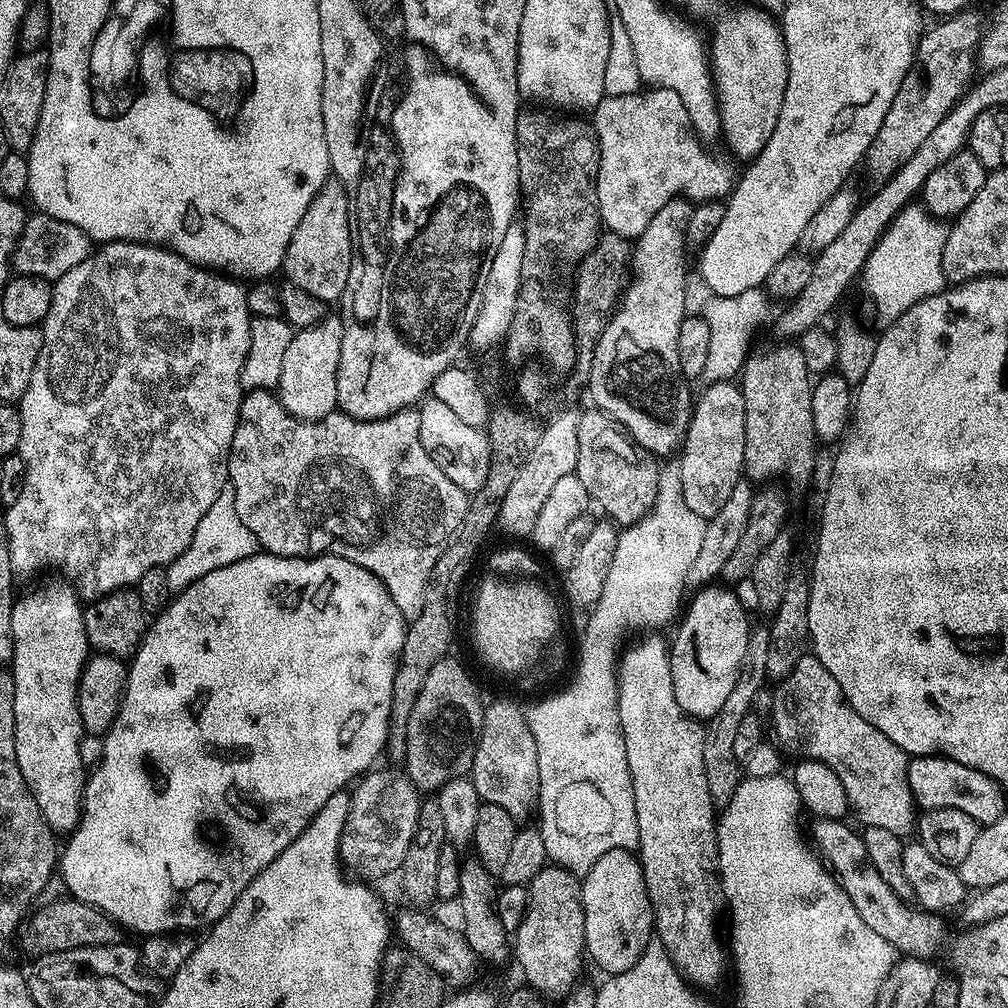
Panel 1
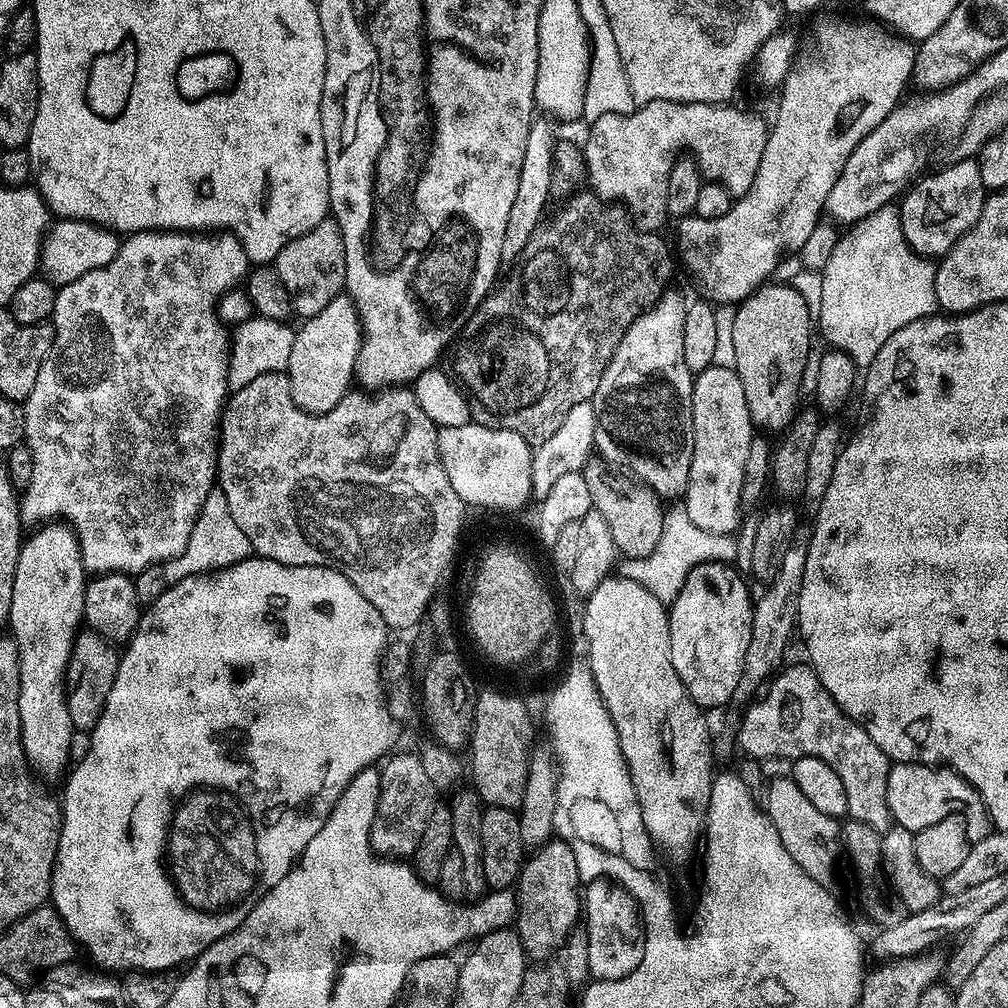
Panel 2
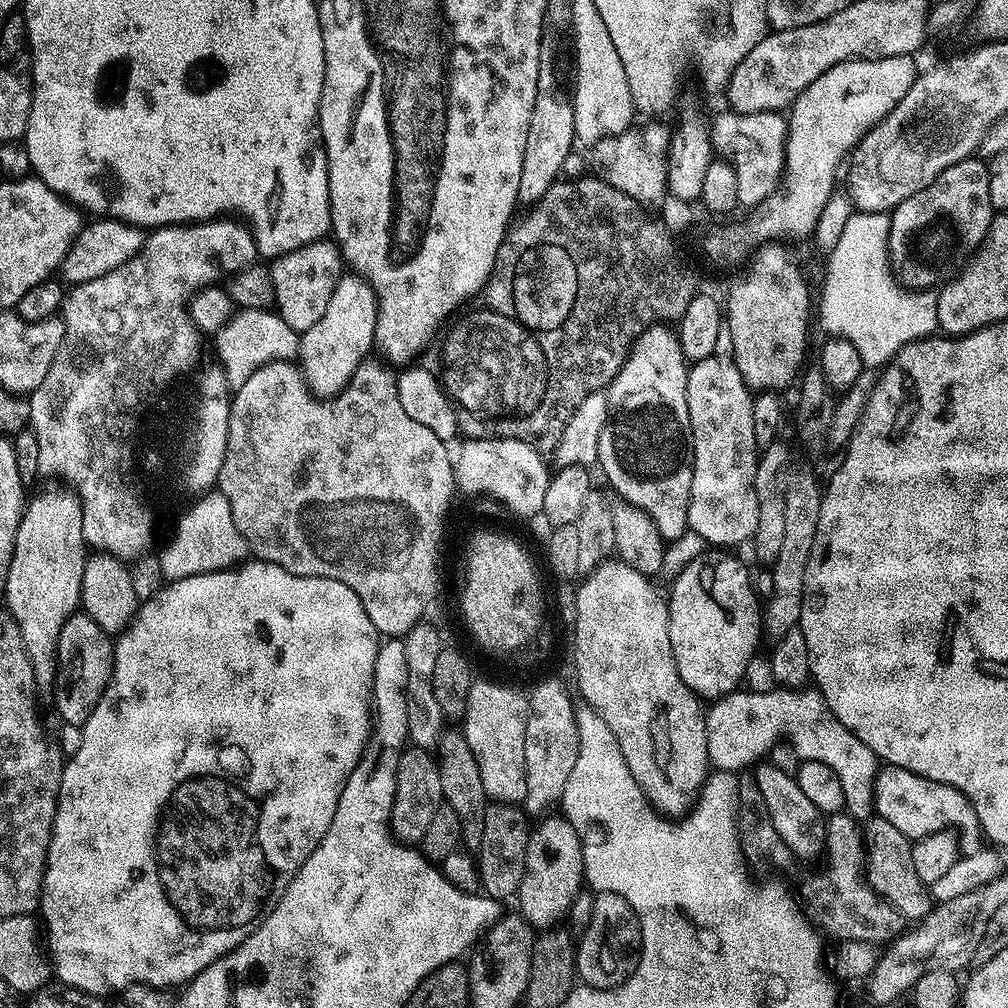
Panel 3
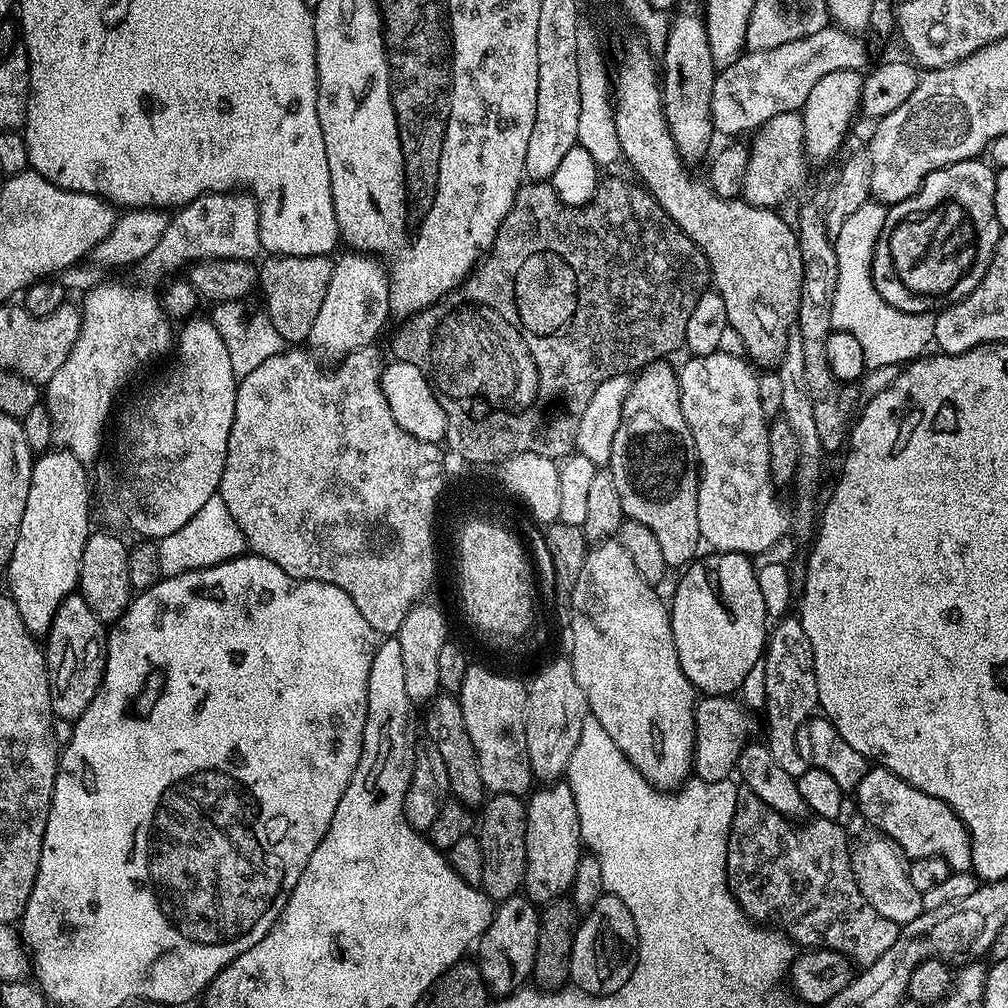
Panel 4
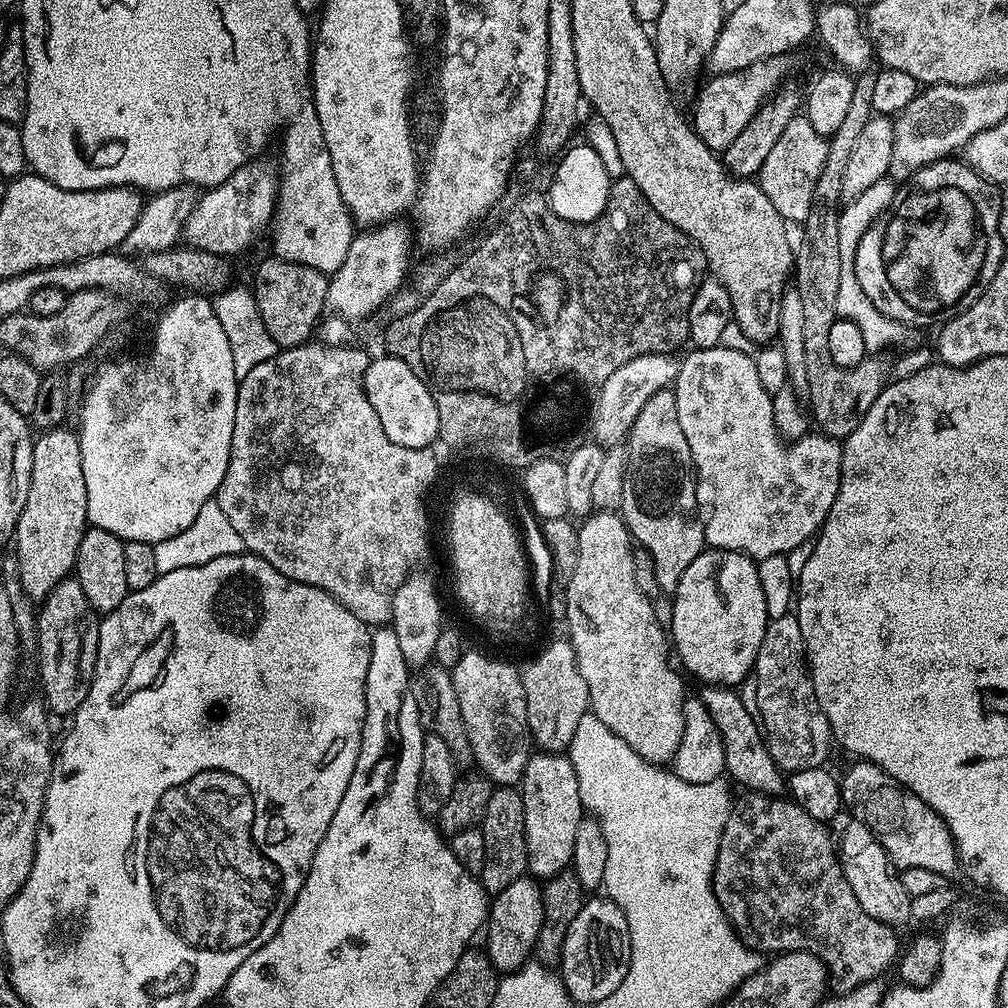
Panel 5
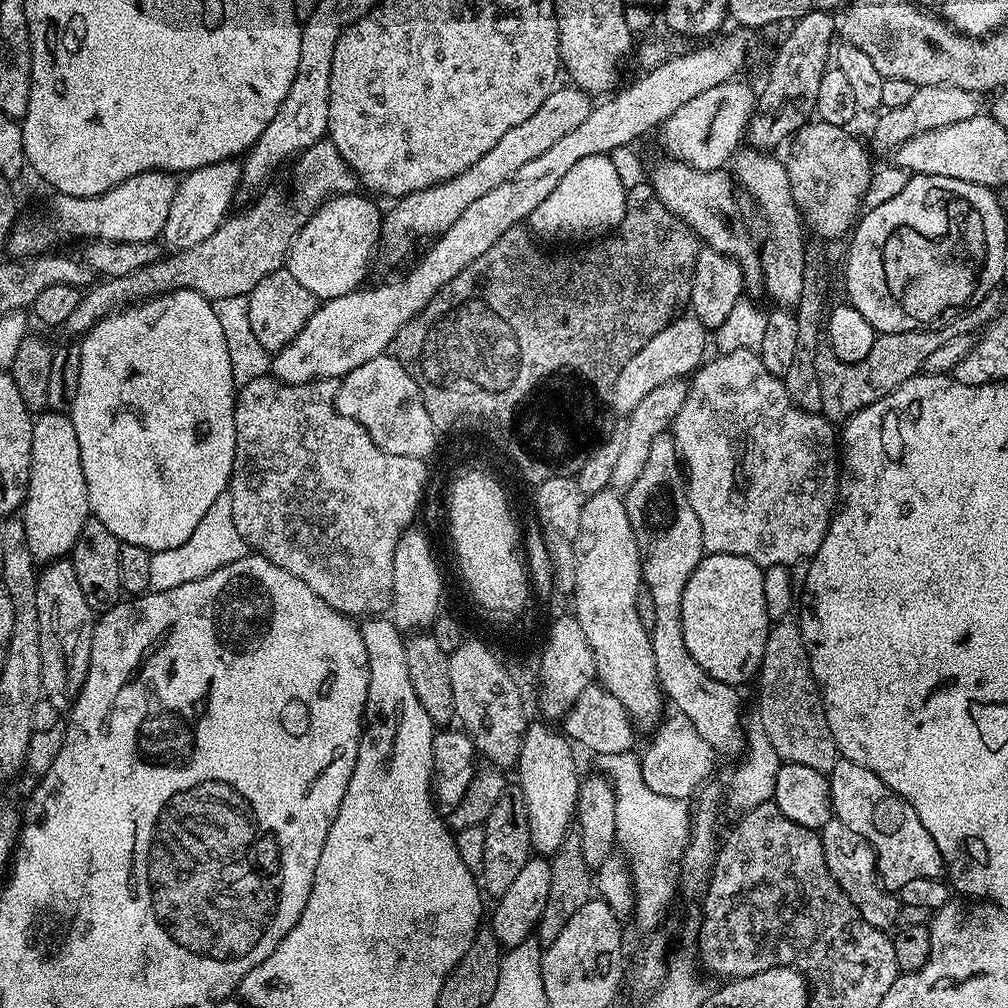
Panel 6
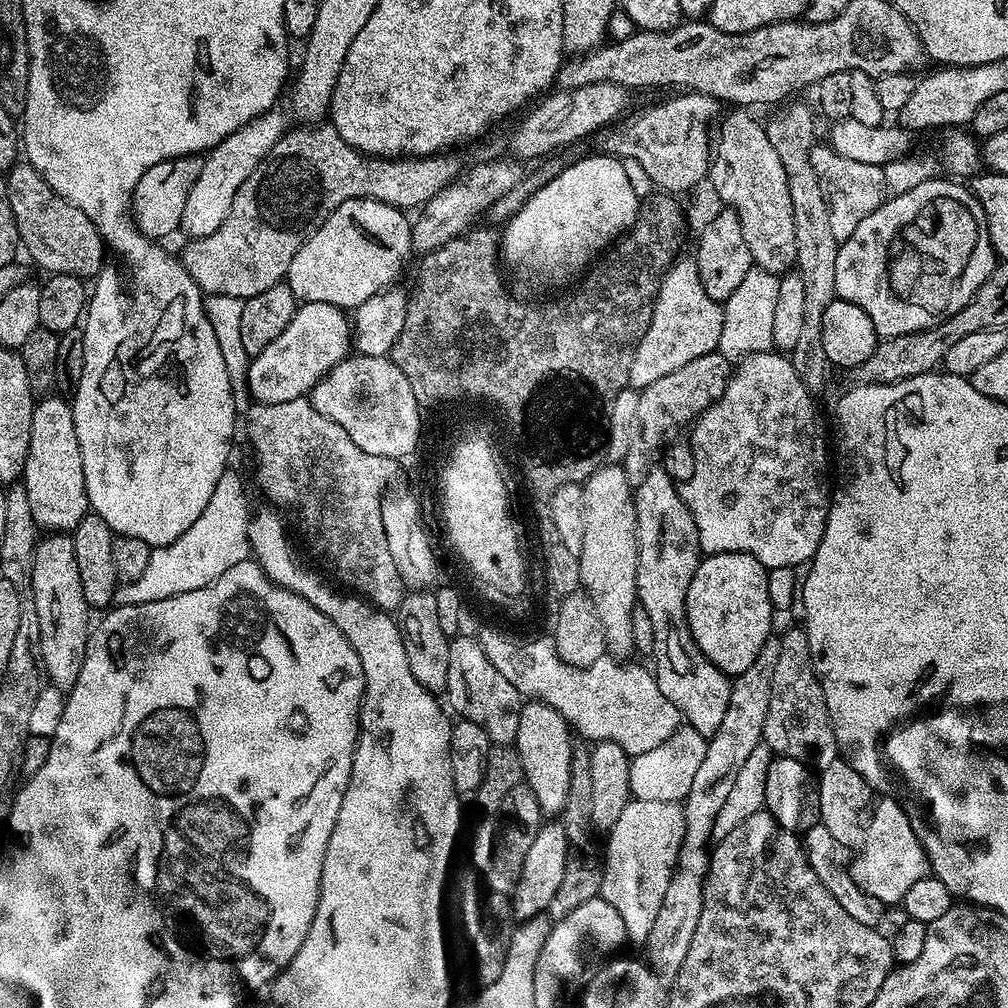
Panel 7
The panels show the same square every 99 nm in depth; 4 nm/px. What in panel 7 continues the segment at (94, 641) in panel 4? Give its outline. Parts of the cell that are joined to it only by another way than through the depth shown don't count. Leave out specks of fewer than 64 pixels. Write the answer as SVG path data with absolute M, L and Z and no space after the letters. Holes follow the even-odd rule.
M48 534L37 539L32 559L32 597L38 610L40 646L38 660L43 675L60 691L67 694L78 682L88 645L90 609L82 594L82 577L78 574L78 558L74 558L74 542L68 534Z

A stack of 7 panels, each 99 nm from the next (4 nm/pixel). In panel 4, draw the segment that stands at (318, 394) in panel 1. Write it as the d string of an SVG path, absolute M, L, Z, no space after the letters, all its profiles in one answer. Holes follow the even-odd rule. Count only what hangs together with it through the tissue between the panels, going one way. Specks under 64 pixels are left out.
M355 250L345 251L345 256L332 265L330 286L326 286L326 298L322 298L322 310L310 326L307 343L321 357L336 356L343 358L359 348L367 348L372 340L390 320L388 311L388 274L385 265L375 256L369 256Z

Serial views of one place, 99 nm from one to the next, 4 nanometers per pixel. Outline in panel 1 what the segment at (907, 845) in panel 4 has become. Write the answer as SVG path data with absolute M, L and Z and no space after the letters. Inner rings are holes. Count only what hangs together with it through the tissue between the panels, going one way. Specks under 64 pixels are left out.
M943 754L909 759L908 786L917 809L962 810L962 814L970 814L970 818L974 818L981 826L998 822L998 818L1002 818L1006 811L1006 794L1001 791L996 781L970 766L962 766L962 762L952 760Z

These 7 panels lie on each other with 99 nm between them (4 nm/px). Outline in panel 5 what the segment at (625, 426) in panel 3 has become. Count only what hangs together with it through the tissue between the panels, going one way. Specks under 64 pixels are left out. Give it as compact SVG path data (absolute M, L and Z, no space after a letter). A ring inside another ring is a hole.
M671 387L658 390L642 406L636 421L628 432L626 455L628 469L624 475L619 515L622 517L624 525L627 526L633 541L652 559L654 574L658 578L661 593L675 593L686 566L690 566L690 562L694 562L694 558L698 558L698 554L705 551L706 545L704 525L696 506L696 481L692 455L690 446L686 446L686 434L682 434L682 426L678 426L676 393Z

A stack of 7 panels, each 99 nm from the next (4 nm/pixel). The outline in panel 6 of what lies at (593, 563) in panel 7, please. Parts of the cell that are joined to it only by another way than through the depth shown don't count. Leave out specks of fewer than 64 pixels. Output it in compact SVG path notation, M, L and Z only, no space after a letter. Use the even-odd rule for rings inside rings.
M605 490L587 497L582 506L582 518L580 519L580 529L574 541L576 546L576 588L572 591L570 608L576 617L578 626L582 626L582 634L586 634L590 650L594 654L594 662L596 663L595 679L598 681L600 687L605 688L610 694L614 694L614 698L618 698L618 702L622 702L622 706L628 712L628 719L632 721L637 729L649 728L655 729L661 723L662 715L660 711L663 710L664 704L666 708L666 700L660 690L660 683L658 682L658 674L654 666L654 650L652 649L652 638L649 629L644 628L642 621L638 618L638 613L635 610L635 599L637 597L638 588L642 584L642 573L640 570L640 547L636 545L634 538L634 530L630 526L630 518L626 514L626 506L624 505L621 493L611 490Z

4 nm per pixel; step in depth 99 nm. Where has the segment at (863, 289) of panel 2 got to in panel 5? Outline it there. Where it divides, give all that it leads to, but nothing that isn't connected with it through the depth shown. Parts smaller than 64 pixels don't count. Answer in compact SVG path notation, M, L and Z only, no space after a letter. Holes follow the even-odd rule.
M888 178L874 182L874 186L870 186L870 190L866 190L863 194L858 194L858 198L847 201L843 205L844 209L839 209L836 217L838 222L838 254L842 258L842 278L838 282L836 314L839 319L854 322L854 326L858 326L858 330L862 330L862 338L866 342L866 350L869 354L884 354L887 348L896 348L899 344L906 343L908 332L910 332L909 325L900 324L897 320L886 318L866 298L866 294L856 277L856 261L858 259L856 251L859 250L860 243L864 240L864 235L871 230L872 223L880 215L883 217L893 207L894 201L897 199L895 187L897 188L897 185Z

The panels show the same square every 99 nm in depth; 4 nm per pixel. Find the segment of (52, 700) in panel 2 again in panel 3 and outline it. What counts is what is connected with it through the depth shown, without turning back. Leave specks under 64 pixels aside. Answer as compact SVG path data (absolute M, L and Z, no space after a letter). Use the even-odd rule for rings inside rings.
M71 490L44 492L27 501L24 516L18 526L18 538L14 542L14 558L10 562L10 574L2 596L8 599L6 611L18 622L20 637L26 654L32 663L37 685L51 685L56 679L56 647L62 626L81 607L82 570L86 559L86 545L82 530L82 506L80 498Z

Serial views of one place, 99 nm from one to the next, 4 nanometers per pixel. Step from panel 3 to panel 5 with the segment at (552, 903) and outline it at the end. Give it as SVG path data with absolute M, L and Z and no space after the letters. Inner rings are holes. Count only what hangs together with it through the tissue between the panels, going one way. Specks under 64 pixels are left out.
M540 750L528 757L524 779L518 787L526 814L528 872L545 882L563 872L572 862L578 822L586 816L578 790L578 774L574 774L574 766L567 755Z

